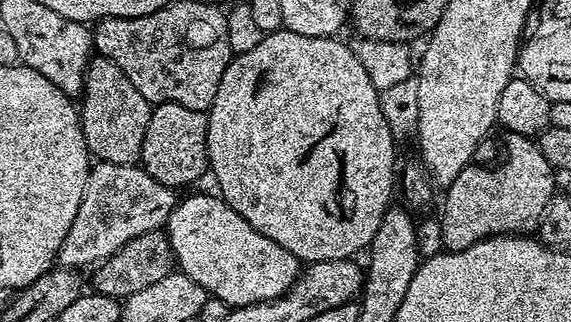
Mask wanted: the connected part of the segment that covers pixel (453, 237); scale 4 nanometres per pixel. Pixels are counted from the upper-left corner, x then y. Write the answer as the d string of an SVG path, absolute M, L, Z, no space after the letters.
M505 133L505 154L498 165L477 165L470 163L444 190L445 210L441 213L441 237L445 240L444 248L448 252L463 251L471 247L471 243L479 243L488 237L502 235L533 235L537 224L541 222L543 211L547 211L547 203L555 196L553 177L555 170L547 159L543 159L543 151L539 151L536 140L518 133Z

